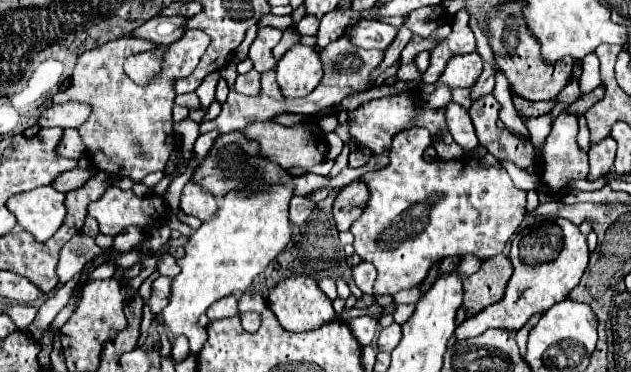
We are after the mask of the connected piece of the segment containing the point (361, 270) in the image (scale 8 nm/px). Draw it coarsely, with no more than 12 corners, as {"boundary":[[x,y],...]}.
{"boundary":[[372,263],[352,267],[356,285],[372,293],[376,269]]}

